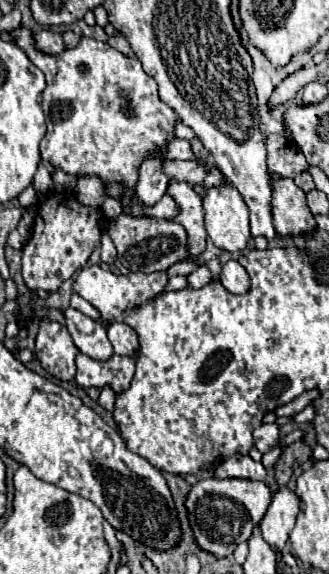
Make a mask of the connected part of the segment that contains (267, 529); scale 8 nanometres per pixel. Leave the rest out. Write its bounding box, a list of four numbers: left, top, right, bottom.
[260,487,300,551]

